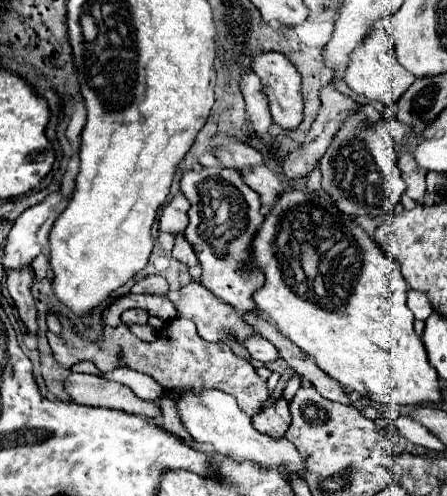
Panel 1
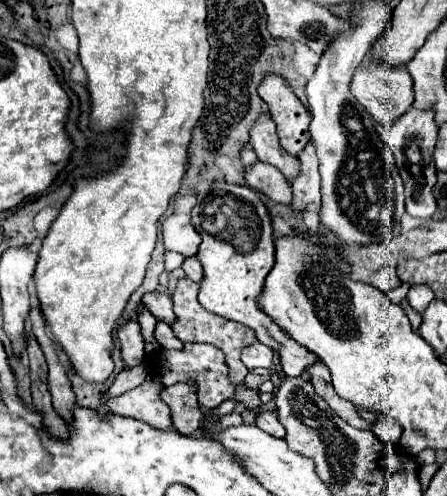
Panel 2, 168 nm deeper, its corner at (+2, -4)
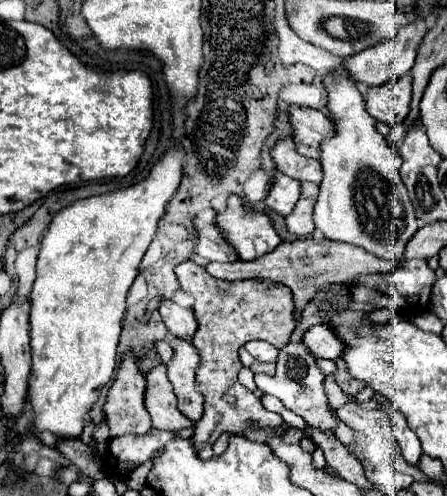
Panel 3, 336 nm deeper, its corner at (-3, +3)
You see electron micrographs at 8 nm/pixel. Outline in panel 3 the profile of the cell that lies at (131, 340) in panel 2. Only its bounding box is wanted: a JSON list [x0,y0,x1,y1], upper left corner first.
[103,350,151,438]

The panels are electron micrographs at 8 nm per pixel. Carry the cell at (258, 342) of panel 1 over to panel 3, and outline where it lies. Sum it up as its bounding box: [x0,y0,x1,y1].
[245,340,279,362]

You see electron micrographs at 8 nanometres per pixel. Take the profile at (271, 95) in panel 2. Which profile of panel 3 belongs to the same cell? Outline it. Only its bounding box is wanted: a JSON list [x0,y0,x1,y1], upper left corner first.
[289,108,331,158]

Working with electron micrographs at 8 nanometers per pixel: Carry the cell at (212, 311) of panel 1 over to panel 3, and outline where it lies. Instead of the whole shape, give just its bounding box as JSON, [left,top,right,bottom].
[175,262,295,460]

